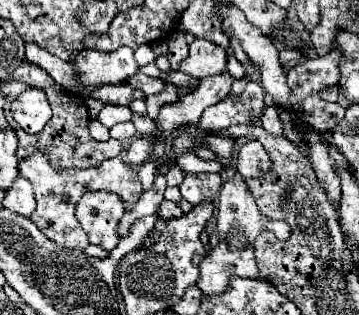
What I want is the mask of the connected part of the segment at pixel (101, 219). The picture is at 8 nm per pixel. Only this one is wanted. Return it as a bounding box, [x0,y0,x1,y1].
[75,191,123,251]

